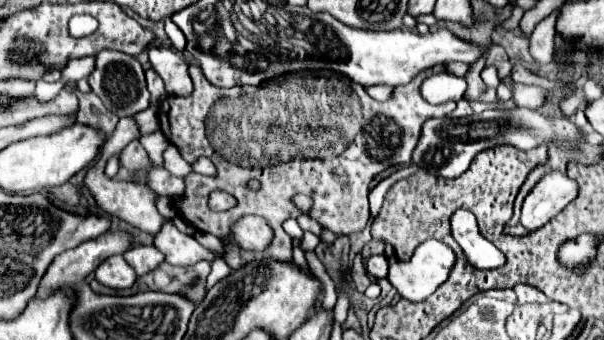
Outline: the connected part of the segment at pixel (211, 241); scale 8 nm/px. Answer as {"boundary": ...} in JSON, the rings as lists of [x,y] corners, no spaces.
{"boundary":[[[197,232],[195,238],[197,238],[197,242],[199,242],[201,246],[211,248],[213,252],[217,252],[217,254],[221,254],[221,256],[225,254],[225,244],[223,244],[217,236],[211,236],[211,234],[205,234],[205,232]]]}

